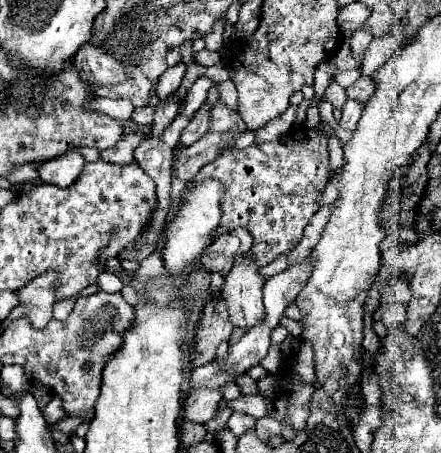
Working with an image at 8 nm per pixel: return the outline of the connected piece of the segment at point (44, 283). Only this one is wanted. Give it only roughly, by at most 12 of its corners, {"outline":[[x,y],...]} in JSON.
{"outline":[[47,270],[17,292],[27,318],[45,328],[53,318],[57,270]]}

